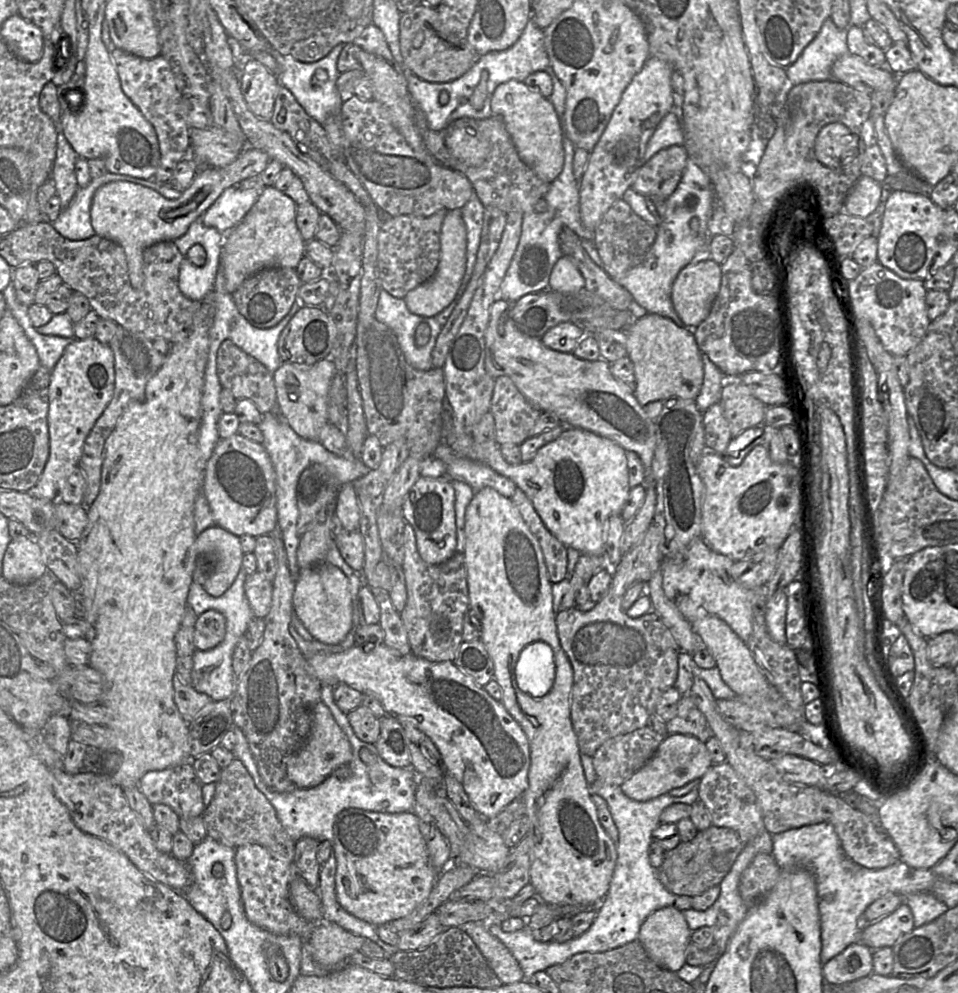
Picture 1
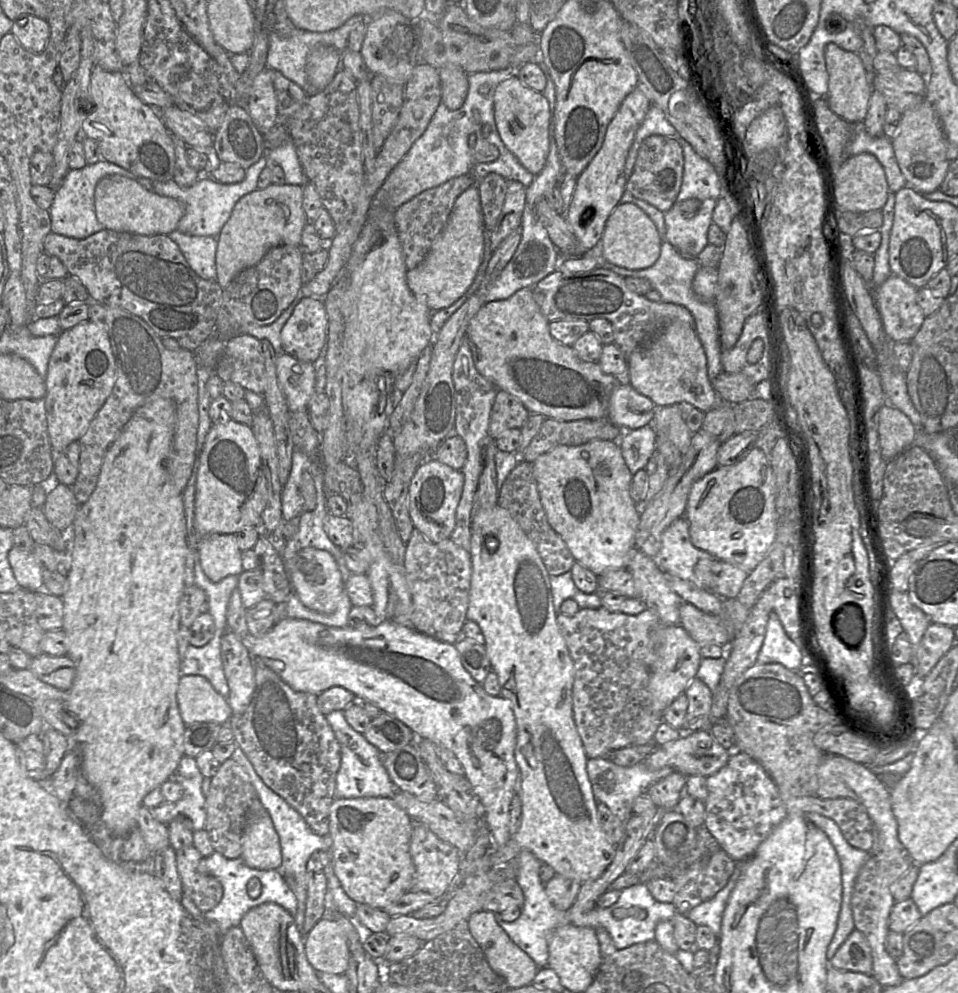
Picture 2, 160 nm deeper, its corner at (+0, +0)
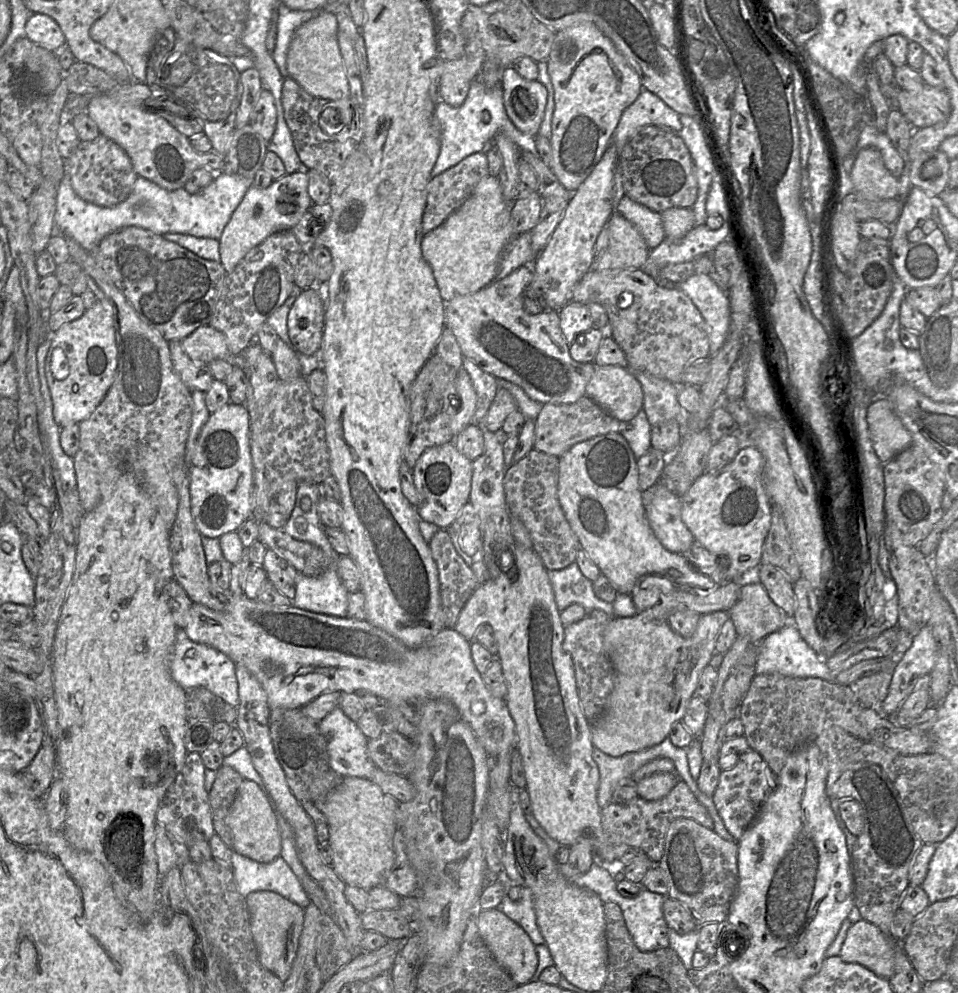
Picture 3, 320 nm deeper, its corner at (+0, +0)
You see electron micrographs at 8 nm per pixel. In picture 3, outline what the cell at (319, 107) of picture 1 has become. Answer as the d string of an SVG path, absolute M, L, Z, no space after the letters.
M283 3L278 6L278 23L275 48L271 52L281 75L286 78L289 76L286 59L292 37L295 31L303 23L318 16L323 12L322 9L313 10L293 10Z

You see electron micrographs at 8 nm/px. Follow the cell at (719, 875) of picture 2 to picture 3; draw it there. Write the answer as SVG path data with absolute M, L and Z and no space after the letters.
M677 818L669 824L664 853L656 866L667 878L667 896L685 905L698 927L726 921L738 881L737 849L736 841L724 840L695 820Z

